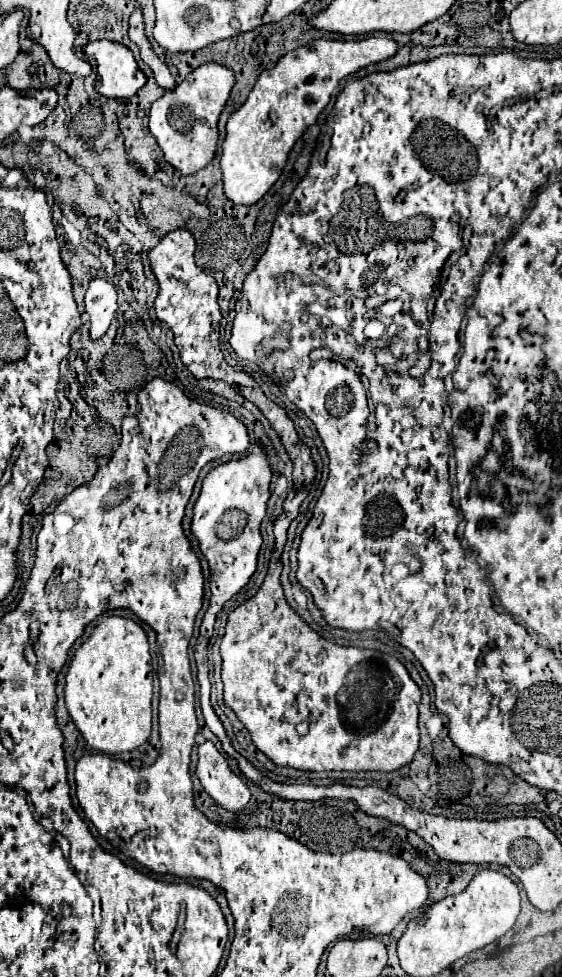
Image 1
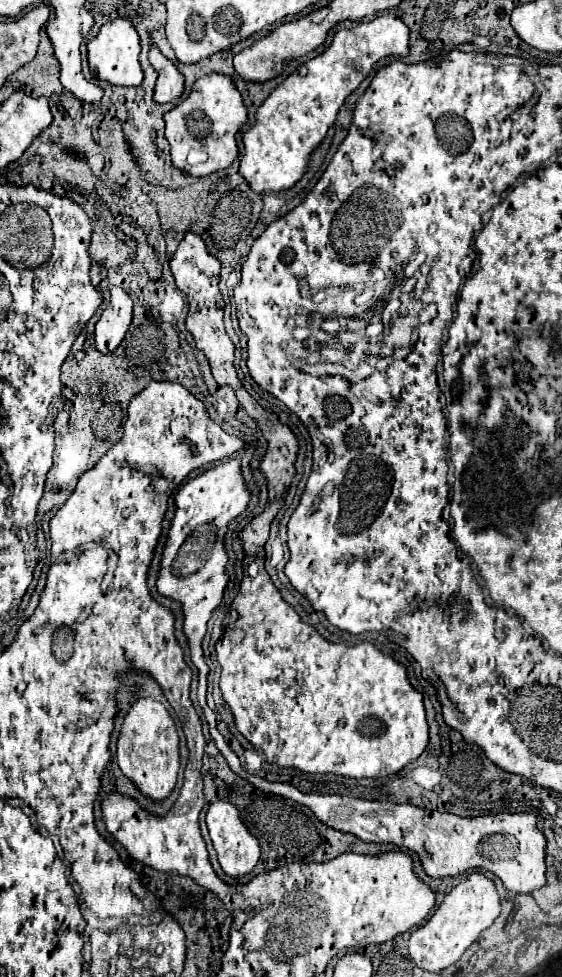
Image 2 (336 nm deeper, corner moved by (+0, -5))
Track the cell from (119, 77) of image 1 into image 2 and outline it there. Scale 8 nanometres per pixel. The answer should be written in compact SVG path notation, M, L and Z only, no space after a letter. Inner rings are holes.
M118 17L110 23L106 23L100 33L88 41L88 63L90 71L112 85L124 85L124 87L136 87L142 83L142 67L138 61L140 55L140 37L138 31L134 29L132 21L126 17Z

